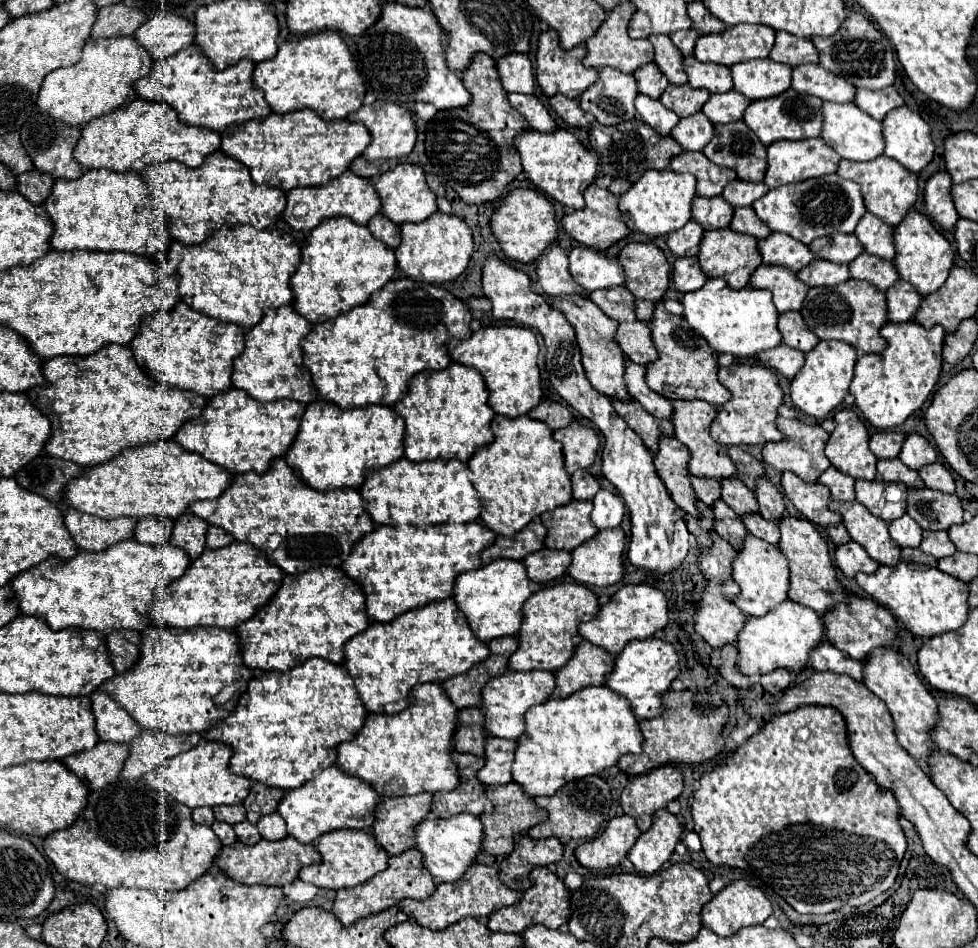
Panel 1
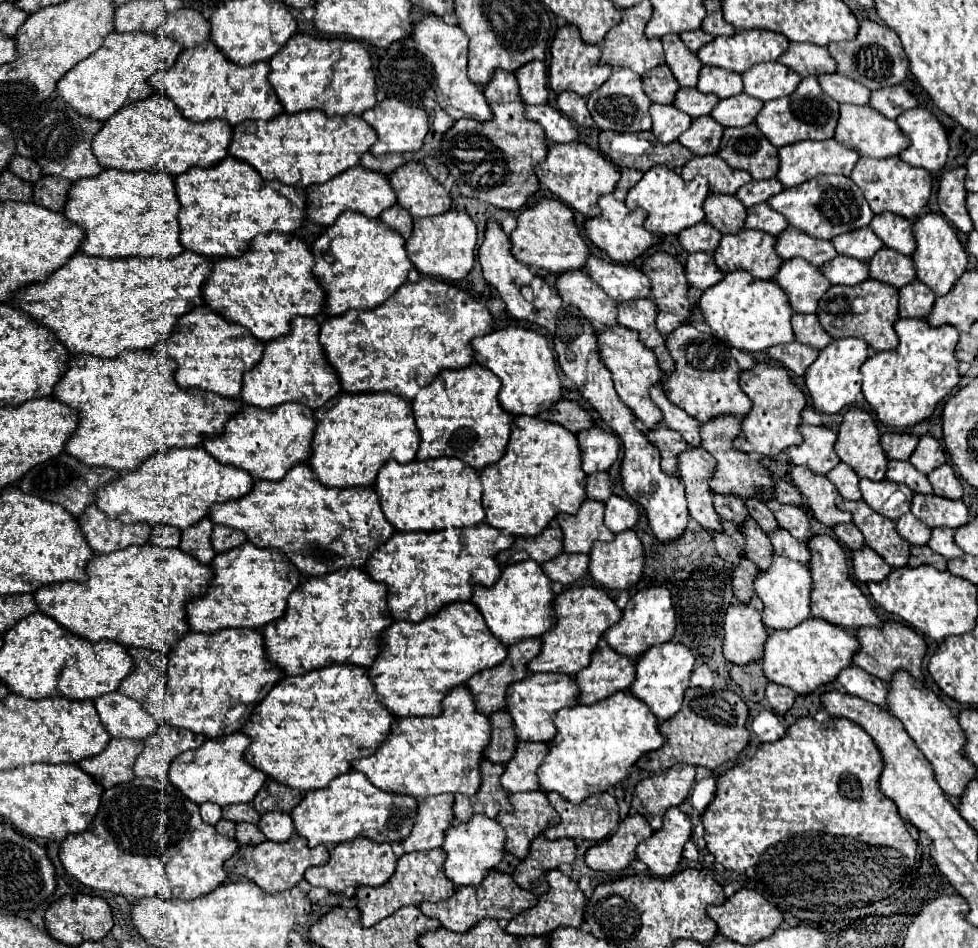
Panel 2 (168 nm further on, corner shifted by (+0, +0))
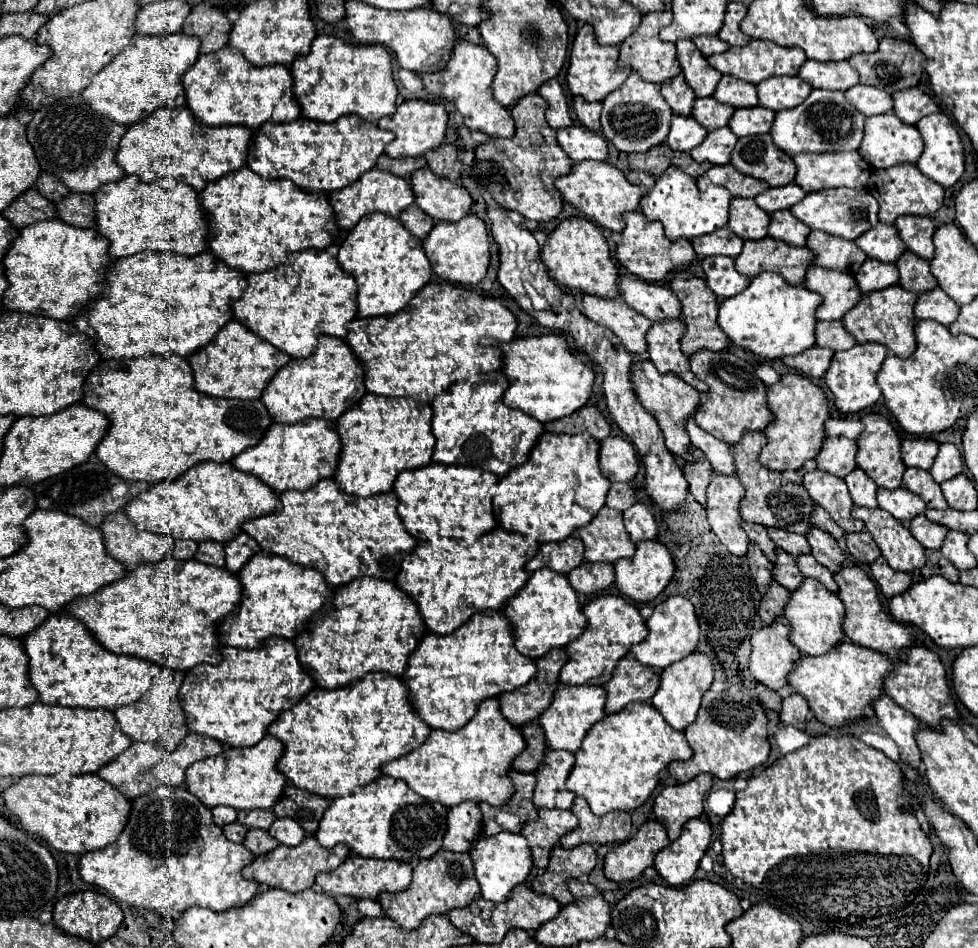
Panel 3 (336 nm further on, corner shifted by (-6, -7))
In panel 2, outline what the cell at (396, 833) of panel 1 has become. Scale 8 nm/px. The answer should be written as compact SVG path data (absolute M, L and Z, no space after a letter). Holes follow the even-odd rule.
M433 795L423 799L417 809L415 829L407 841L401 841L401 847L407 853L441 847L443 837L455 819L453 801L455 795Z

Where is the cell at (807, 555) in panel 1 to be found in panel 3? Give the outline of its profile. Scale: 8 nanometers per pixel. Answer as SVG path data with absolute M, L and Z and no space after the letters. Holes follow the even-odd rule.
M843 564L839 568L839 572L835 572L835 582L839 586L837 596L845 604L845 618L841 622L845 640L865 646L865 648L871 648L871 650L879 650L879 652L887 654L889 658L903 658L901 650L913 646L913 634L903 624L899 624L897 620L893 620L889 614L883 612L883 606L879 602L877 588L875 588L873 580L859 566Z

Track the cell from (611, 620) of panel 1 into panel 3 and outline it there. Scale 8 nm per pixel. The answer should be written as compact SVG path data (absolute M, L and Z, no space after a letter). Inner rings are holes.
M669 596L665 602L655 606L651 618L647 618L649 634L641 644L631 646L629 654L635 656L641 664L649 664L651 668L667 668L669 664L691 654L699 640L699 622L693 612L693 604L683 596Z

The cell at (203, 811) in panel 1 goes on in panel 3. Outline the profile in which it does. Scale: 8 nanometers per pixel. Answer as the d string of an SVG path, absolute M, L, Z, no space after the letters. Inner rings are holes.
M215 806L215 808L211 808L211 814L213 814L215 824L221 828L235 822L235 818L237 818L237 810L227 808L227 806Z

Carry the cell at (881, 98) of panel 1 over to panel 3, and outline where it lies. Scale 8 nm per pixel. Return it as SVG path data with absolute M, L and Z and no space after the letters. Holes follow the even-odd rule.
M919 88L901 90L893 94L893 114L901 118L905 124L917 124L927 114L939 112L939 106Z

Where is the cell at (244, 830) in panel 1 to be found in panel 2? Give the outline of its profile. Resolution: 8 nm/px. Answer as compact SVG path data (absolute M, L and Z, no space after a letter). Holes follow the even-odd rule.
M239 823L237 825L237 843L239 845L259 845L265 841L261 829L253 823Z

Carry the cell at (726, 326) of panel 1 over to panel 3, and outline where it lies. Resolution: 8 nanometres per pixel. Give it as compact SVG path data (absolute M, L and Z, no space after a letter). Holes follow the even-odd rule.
M761 272L751 278L749 286L725 298L719 304L719 326L729 340L761 358L775 360L789 354L799 354L815 344L815 308L821 304L821 296L803 288L789 286L773 272Z

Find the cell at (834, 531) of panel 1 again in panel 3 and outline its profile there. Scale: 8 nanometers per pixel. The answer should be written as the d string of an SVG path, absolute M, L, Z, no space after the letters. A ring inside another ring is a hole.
M867 530L845 534L845 546L863 564L871 564L881 554L879 548L877 548L877 544L873 542L873 538L871 538L871 534Z

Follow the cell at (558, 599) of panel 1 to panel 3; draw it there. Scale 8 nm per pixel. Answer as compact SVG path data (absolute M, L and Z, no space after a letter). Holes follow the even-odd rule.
M597 596L589 600L583 606L585 618L587 618L587 628L579 638L569 642L565 646L567 652L567 662L559 672L559 682L561 684L571 684L571 686L581 686L581 684L595 684L603 686L609 676L613 674L613 668L621 656L629 652L629 648L637 642L643 640L647 628L645 620L641 618L639 610L625 602L621 596Z

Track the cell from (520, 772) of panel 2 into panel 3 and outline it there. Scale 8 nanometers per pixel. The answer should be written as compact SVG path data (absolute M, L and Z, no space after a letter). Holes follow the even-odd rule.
M549 750L533 772L537 778L533 804L537 808L571 808L573 794L565 788L565 776L573 766L573 754L565 750Z

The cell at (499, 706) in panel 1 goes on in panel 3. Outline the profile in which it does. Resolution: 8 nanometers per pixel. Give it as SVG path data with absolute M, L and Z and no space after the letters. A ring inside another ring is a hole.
M559 684L549 708L539 714L539 726L545 734L547 748L561 748L569 752L577 752L587 728L591 728L597 720L605 716L605 690L601 686L567 686Z

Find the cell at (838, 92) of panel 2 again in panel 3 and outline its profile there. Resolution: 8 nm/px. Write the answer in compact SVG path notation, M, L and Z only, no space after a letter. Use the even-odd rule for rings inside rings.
M857 84L849 90L845 90L843 94L845 94L847 102L865 116L885 114L893 108L893 98L887 92L883 92L879 88L873 88L873 86Z

